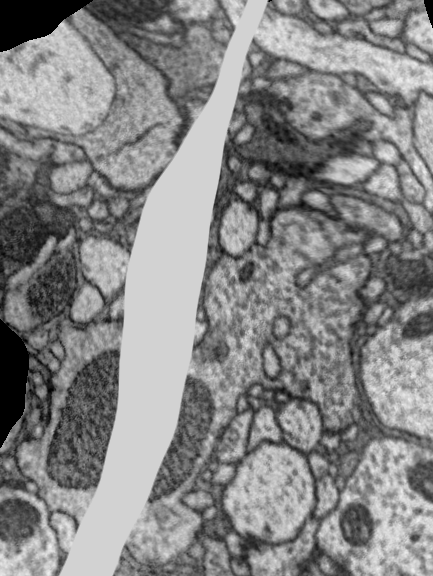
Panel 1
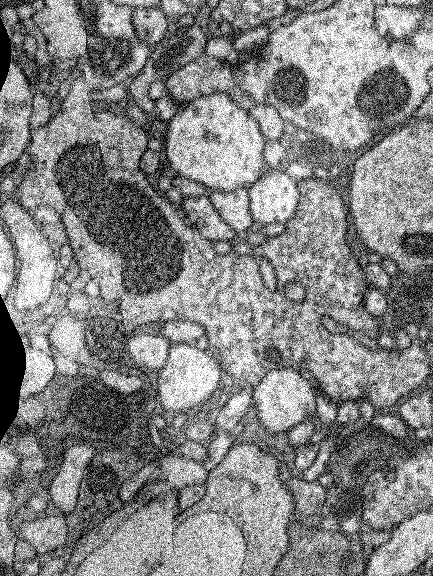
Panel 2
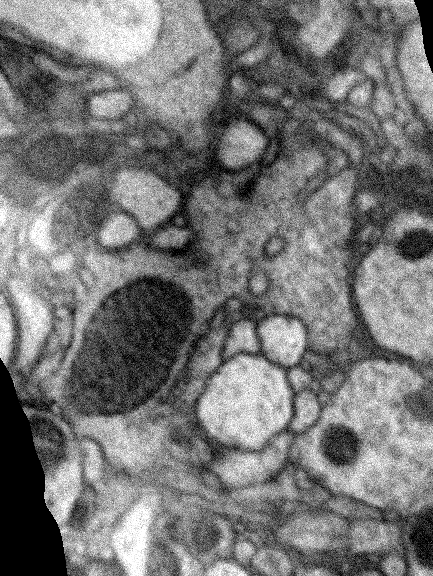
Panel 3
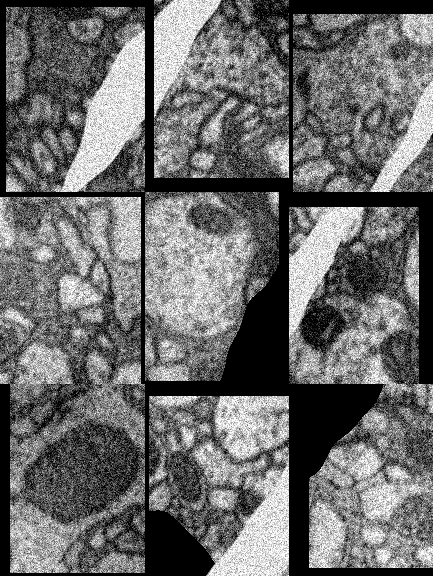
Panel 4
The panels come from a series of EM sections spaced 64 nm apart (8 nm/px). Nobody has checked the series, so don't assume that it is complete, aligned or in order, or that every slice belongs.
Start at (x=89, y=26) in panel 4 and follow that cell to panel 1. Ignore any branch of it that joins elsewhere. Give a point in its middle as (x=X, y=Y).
(x=162, y=23)

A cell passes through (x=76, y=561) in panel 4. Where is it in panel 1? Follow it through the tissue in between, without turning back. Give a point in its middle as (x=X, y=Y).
(x=198, y=499)

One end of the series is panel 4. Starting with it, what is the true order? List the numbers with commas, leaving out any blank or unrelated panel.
4, 2, 1, 3

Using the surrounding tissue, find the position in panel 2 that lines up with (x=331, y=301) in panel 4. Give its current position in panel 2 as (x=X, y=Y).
(x=292, y=116)

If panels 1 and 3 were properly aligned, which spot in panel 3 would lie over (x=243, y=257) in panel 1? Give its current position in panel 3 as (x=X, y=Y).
(x=241, y=173)

